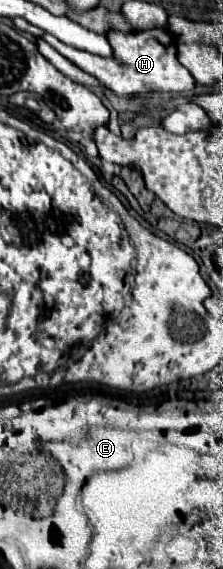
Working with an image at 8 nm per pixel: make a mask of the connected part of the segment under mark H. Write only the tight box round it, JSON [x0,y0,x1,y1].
[41,30,195,98]

